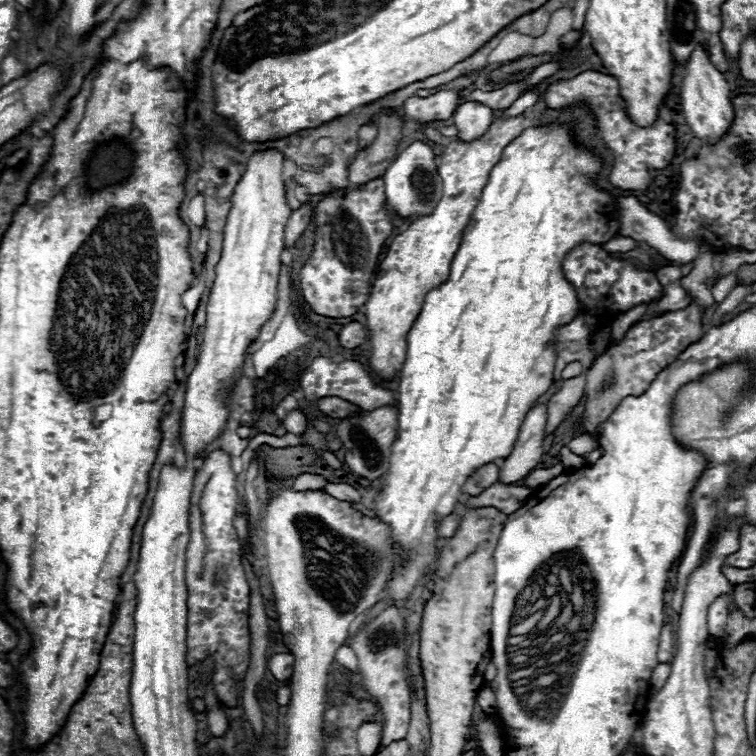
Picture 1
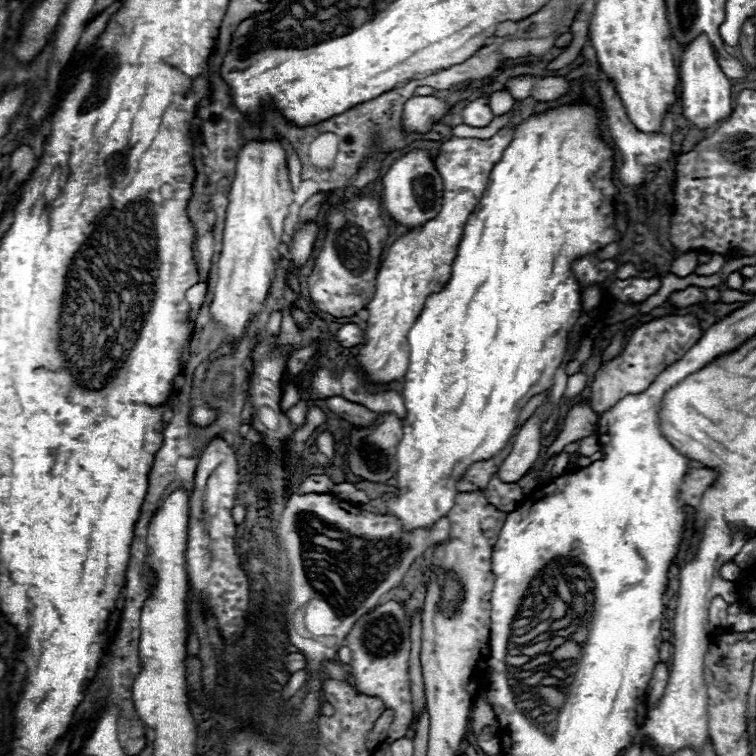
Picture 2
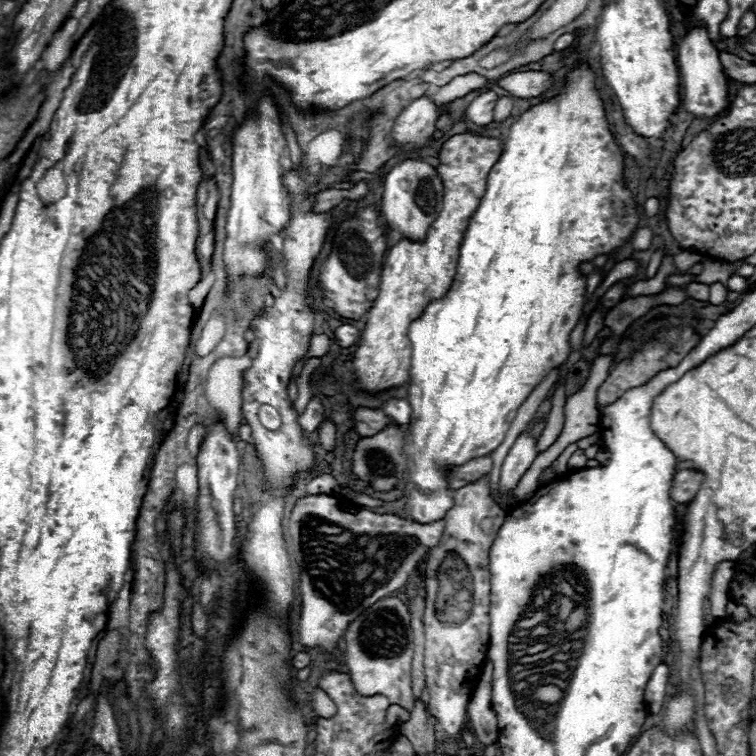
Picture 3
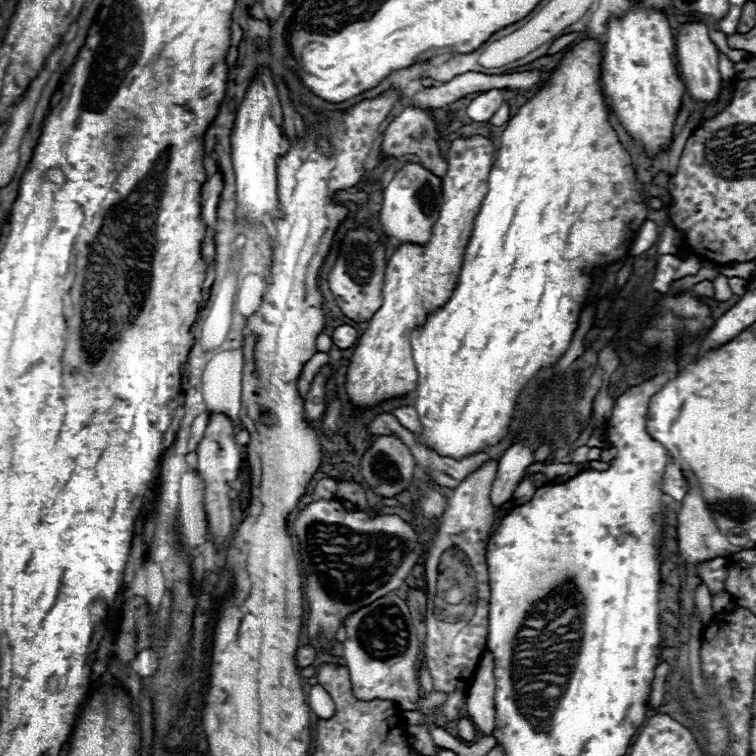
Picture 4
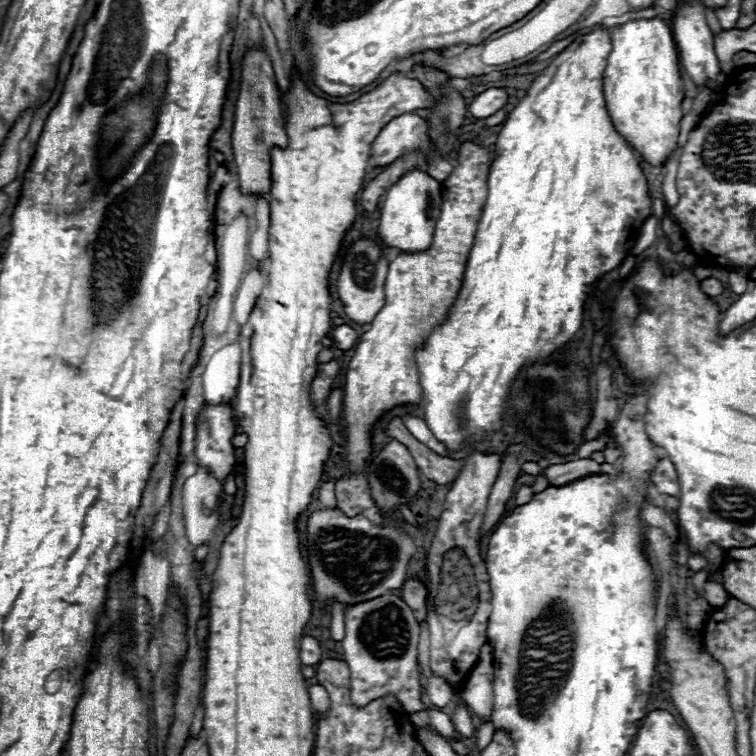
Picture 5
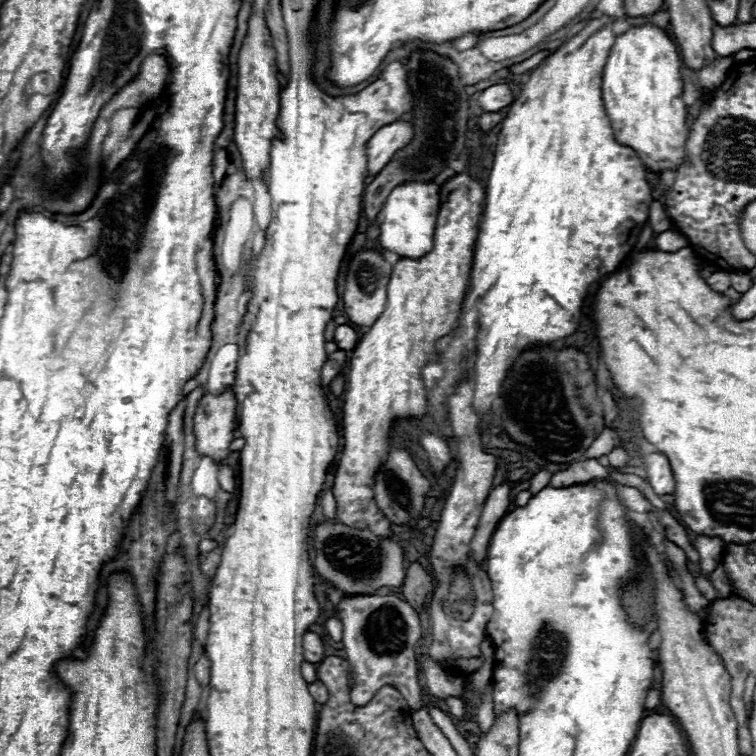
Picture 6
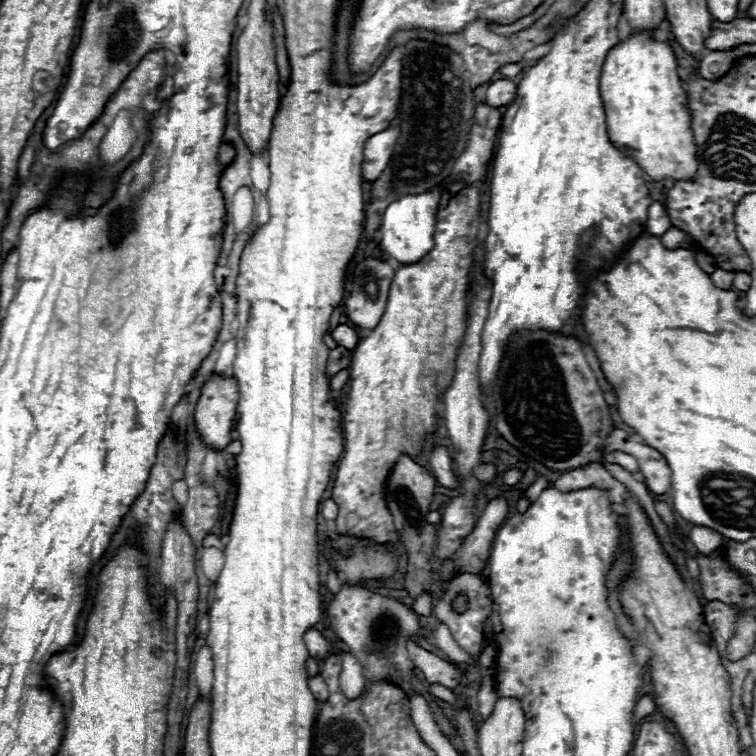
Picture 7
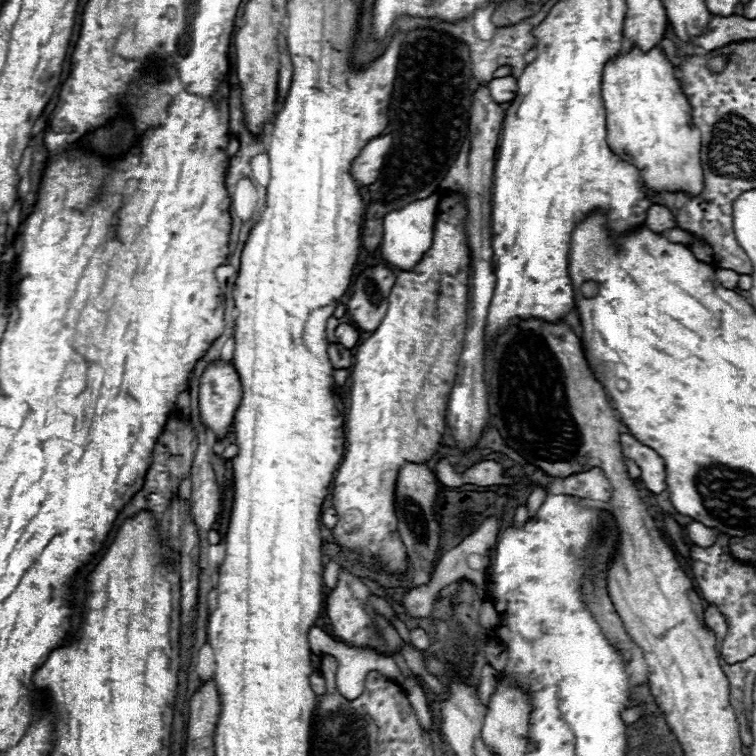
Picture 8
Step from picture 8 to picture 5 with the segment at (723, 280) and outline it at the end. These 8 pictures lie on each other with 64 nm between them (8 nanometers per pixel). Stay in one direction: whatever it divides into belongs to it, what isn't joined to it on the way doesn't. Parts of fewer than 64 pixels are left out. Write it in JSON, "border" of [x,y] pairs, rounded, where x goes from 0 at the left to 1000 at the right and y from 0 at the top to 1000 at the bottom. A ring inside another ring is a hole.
{"border":[[[934,368],[926,373],[926,381],[937,389],[937,392],[950,392],[955,389],[955,376],[947,368]]]}

